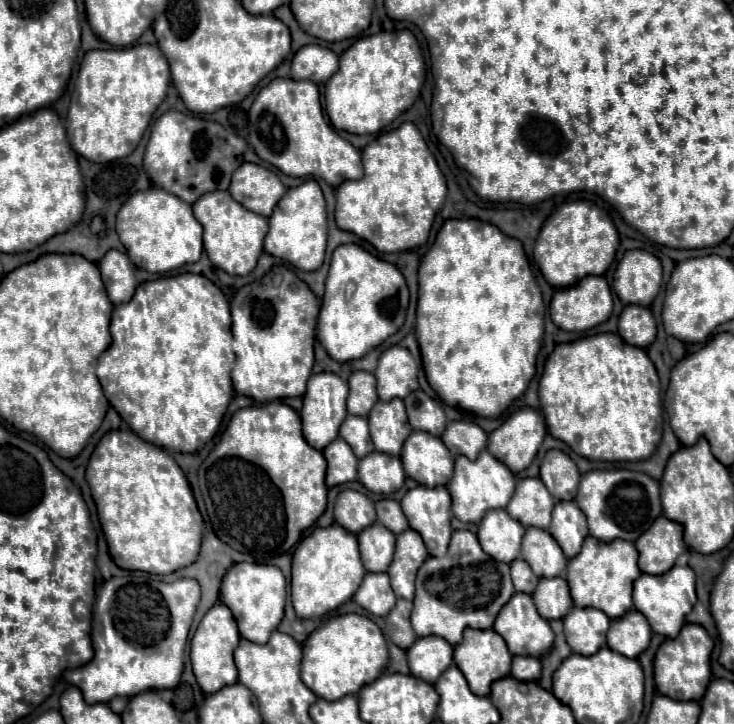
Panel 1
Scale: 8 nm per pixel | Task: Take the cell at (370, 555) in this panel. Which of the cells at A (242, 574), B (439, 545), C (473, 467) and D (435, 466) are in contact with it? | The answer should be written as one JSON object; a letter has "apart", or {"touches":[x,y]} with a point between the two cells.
{"A":"apart","B":"apart","C":"apart","D":"apart"}

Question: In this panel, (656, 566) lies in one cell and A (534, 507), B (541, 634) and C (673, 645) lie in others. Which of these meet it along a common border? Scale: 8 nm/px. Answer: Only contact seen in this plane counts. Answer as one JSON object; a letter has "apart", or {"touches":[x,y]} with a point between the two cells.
{"A":"apart","B":"apart","C":"apart"}

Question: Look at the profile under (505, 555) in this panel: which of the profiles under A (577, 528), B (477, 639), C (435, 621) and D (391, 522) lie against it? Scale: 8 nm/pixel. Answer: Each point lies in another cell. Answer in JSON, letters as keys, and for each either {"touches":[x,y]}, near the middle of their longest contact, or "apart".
{"A":"apart","B":"apart","C":{"touches":[486,552]},"D":"apart"}

